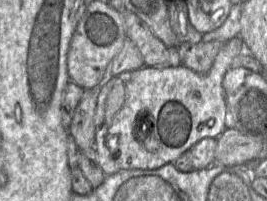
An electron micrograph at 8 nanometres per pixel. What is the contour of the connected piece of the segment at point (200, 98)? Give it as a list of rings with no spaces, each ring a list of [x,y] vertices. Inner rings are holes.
[[[236,36],[236,37],[234,37],[234,38],[232,38],[232,39],[230,39],[230,40],[228,40],[228,41],[227,41],[227,42],[225,42],[225,43],[224,43],[224,44],[223,44],[223,46],[222,46],[222,47],[221,47],[221,49],[220,49],[220,50],[219,50],[219,52],[218,52],[218,54],[217,54],[217,56],[216,56],[216,58],[215,58],[215,60],[214,60],[214,62],[213,62],[213,65],[212,65],[212,67],[211,67],[211,68],[210,68],[210,70],[209,70],[209,71],[208,71],[208,72],[207,72],[207,73],[205,73],[205,74],[200,74],[200,73],[197,73],[197,72],[195,72],[195,71],[193,71],[193,70],[191,70],[191,69],[189,69],[189,68],[187,68],[187,67],[186,67],[186,66],[184,66],[184,65],[182,65],[182,64],[180,64],[180,65],[164,65],[164,66],[146,66],[146,65],[145,65],[145,66],[143,66],[143,67],[141,67],[141,68],[139,68],[139,69],[136,69],[136,70],[132,70],[132,71],[125,71],[125,72],[122,72],[122,73],[120,73],[120,74],[118,74],[118,75],[116,75],[116,76],[113,76],[113,77],[107,77],[107,78],[106,78],[106,80],[105,80],[105,81],[104,81],[104,82],[103,82],[103,83],[102,83],[102,84],[101,84],[101,85],[100,85],[100,87],[98,87],[98,88],[97,88],[97,89],[96,89],[96,90],[97,90],[97,103],[96,103],[96,109],[95,109],[95,115],[94,115],[94,125],[95,125],[95,145],[94,145],[94,147],[95,147],[95,150],[96,150],[96,153],[97,153],[97,159],[98,159],[98,162],[99,162],[99,165],[100,165],[100,167],[101,167],[101,169],[102,169],[102,170],[103,170],[103,172],[104,172],[104,174],[105,174],[105,175],[112,175],[112,174],[114,174],[114,173],[117,173],[117,172],[118,172],[118,171],[120,171],[120,170],[124,170],[124,169],[158,169],[158,168],[160,168],[160,167],[162,167],[162,166],[163,166],[163,165],[165,165],[165,164],[167,164],[167,163],[173,163],[173,161],[175,161],[175,160],[176,160],[176,159],[177,159],[177,158],[178,158],[178,157],[180,157],[180,156],[181,156],[181,155],[182,155],[182,154],[183,154],[183,153],[185,153],[185,152],[186,152],[186,151],[188,151],[188,150],[189,150],[189,149],[190,149],[190,148],[191,148],[191,147],[192,147],[192,146],[193,146],[193,145],[194,145],[194,144],[196,144],[196,143],[197,143],[197,142],[198,142],[198,141],[200,141],[200,140],[202,140],[202,139],[204,139],[204,138],[208,138],[208,137],[209,137],[209,138],[218,138],[218,137],[219,137],[219,136],[220,136],[220,135],[221,135],[221,134],[222,134],[222,133],[223,133],[223,131],[224,131],[224,130],[225,130],[225,129],[226,129],[226,128],[227,128],[227,127],[226,127],[226,103],[225,103],[225,91],[224,91],[224,89],[223,89],[223,86],[222,86],[222,83],[223,83],[223,78],[224,78],[224,76],[225,76],[225,74],[226,74],[226,72],[227,72],[227,70],[228,70],[228,69],[229,69],[229,68],[230,68],[230,67],[231,67],[231,64],[232,64],[232,61],[233,61],[233,59],[234,59],[234,58],[235,58],[235,57],[236,57],[236,56],[237,56],[237,55],[239,55],[239,54],[240,54],[240,53],[242,53],[242,52],[244,52],[244,50],[245,50],[245,49],[246,49],[246,48],[245,48],[245,45],[244,45],[244,43],[243,43],[243,41],[242,41],[242,39],[241,39],[241,37],[240,37],[240,36]],[[118,83],[123,83],[123,85],[124,85],[124,87],[125,87],[125,102],[124,102],[124,104],[123,104],[123,106],[122,106],[122,108],[121,108],[121,109],[120,109],[120,110],[119,110],[119,111],[118,111],[118,112],[117,112],[117,113],[116,113],[116,114],[115,114],[115,116],[114,116],[114,117],[113,117],[113,118],[112,118],[112,123],[111,123],[111,124],[110,124],[110,125],[107,125],[107,124],[106,124],[106,121],[105,121],[105,102],[106,102],[106,99],[107,99],[107,96],[108,96],[108,94],[109,94],[109,92],[110,92],[110,91],[111,91],[111,89],[112,89],[112,88],[113,88],[113,87],[114,87],[114,86],[115,86],[115,85],[116,85],[116,84],[118,84]],[[139,121],[142,121],[142,126],[143,126],[143,127],[139,127],[139,129],[137,129],[137,131],[136,131],[136,128],[135,128],[135,129],[134,129],[134,127],[135,127],[135,126],[136,126],[136,125],[137,125],[137,123],[138,123],[138,122],[139,122]],[[151,129],[153,129],[153,132],[154,132],[154,133],[155,133],[155,143],[149,143],[149,142],[144,142],[144,139],[143,139],[143,138],[146,138],[146,137],[147,137],[147,136],[146,136],[146,133],[147,133],[147,132],[149,132],[149,130],[150,130],[150,131],[151,131]]]

